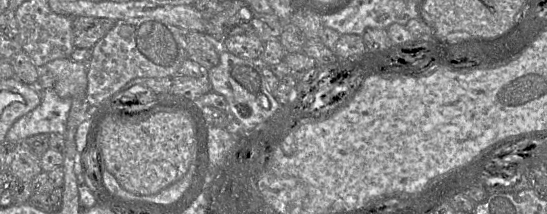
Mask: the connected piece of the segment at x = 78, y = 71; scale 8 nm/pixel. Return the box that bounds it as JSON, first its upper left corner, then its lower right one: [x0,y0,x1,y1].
[40,58,88,97]

